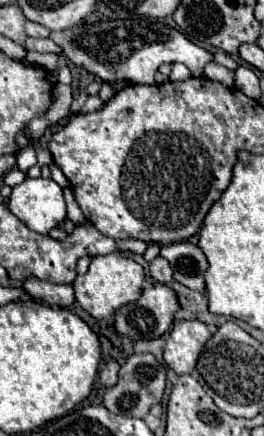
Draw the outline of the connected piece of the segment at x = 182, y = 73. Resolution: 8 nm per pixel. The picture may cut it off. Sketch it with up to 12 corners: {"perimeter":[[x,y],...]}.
{"perimeter":[[174,64],[168,76],[170,82],[188,80],[192,74],[186,66]]}

